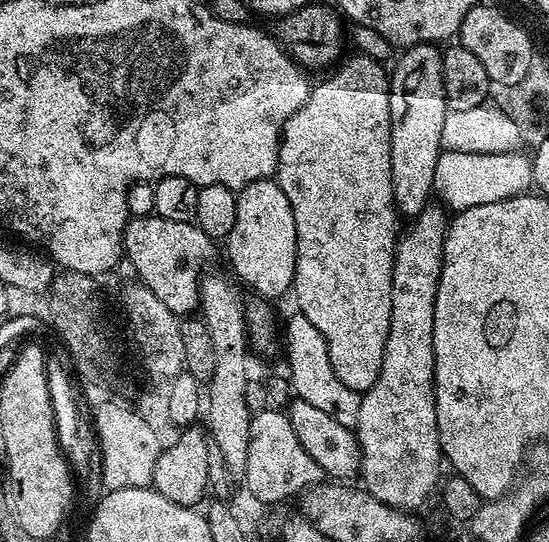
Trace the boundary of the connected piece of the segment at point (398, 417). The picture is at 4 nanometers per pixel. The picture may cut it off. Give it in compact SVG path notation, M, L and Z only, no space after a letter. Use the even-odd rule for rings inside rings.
M428 205L415 216L409 228L400 232L393 252L391 285L391 325L383 353L383 365L375 385L361 395L357 440L361 446L360 482L364 490L392 507L412 512L438 486L437 474L443 468L441 442L437 432L437 402L433 384L433 326L437 282L443 265L443 245L447 230L447 211L441 205Z

